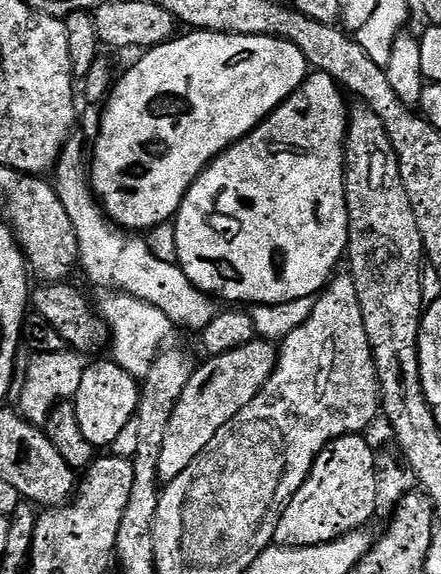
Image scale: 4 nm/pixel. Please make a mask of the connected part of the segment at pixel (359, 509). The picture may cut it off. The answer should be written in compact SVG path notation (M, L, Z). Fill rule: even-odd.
M345 434L343 438L335 438L334 441L328 443L328 445L318 453L318 459L312 464L310 474L304 480L304 484L291 496L290 501L286 503L286 506L282 510L278 527L274 533L274 542L280 546L319 546L325 542L331 542L332 540L341 538L343 534L349 534L351 530L363 529L363 527L367 525L365 522L379 509L376 498L377 472L375 470L375 457L376 450L369 446L362 434Z

